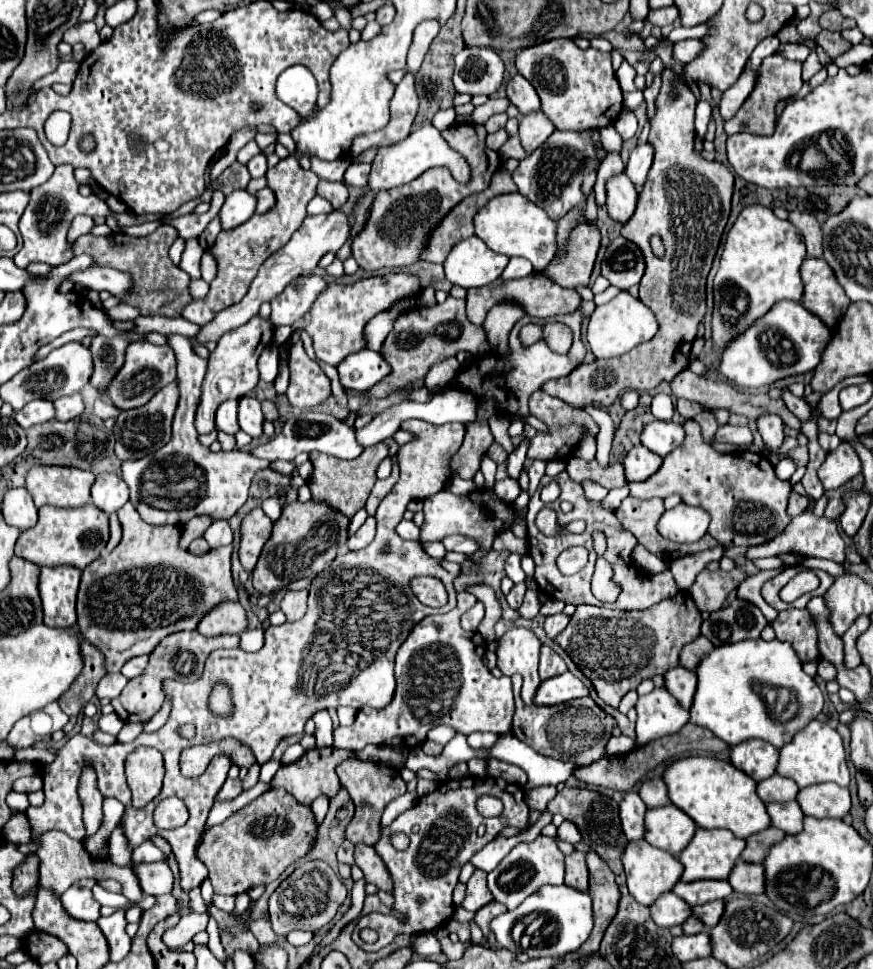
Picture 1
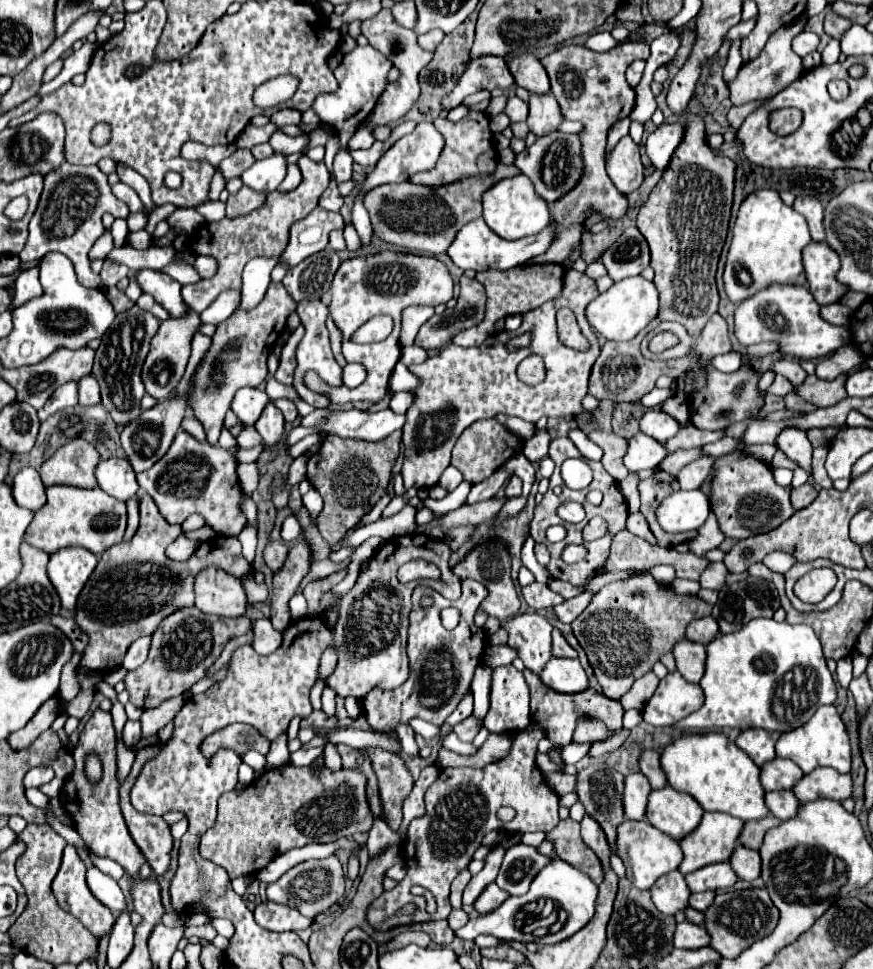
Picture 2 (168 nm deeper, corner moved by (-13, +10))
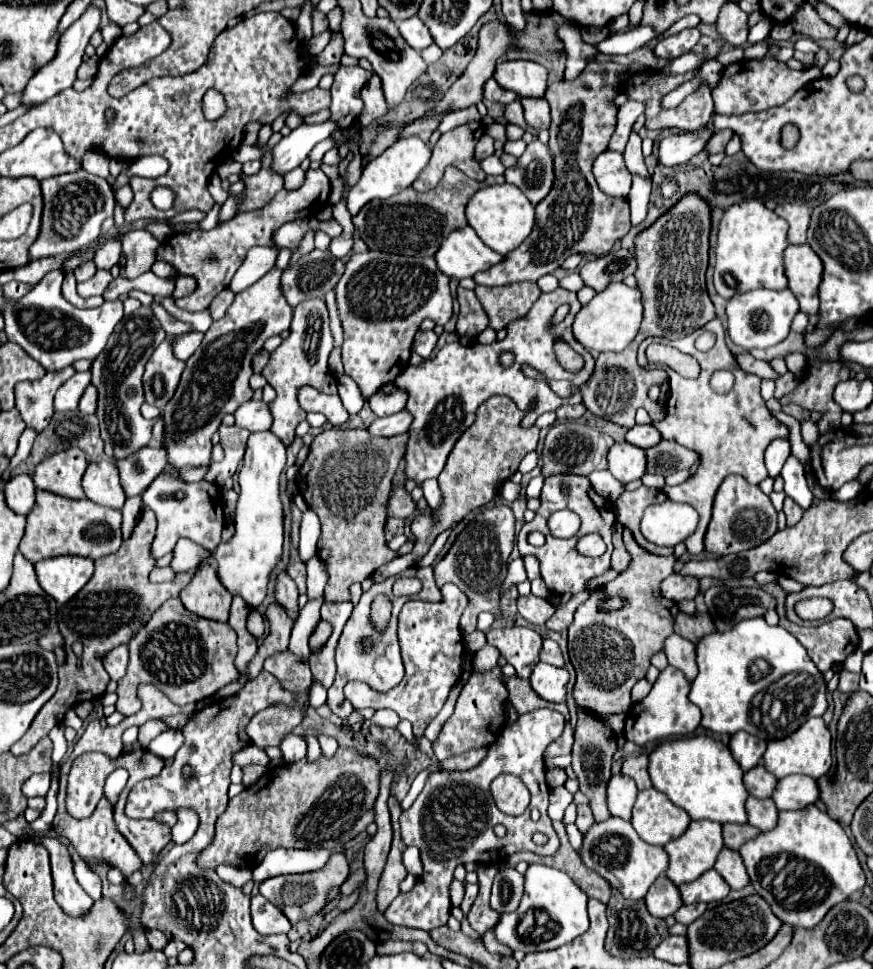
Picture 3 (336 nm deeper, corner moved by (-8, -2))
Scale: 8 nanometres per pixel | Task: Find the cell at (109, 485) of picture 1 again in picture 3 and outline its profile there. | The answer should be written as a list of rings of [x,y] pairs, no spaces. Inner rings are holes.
[[[111,460],[91,462],[87,466],[87,472],[83,476],[83,490],[89,500],[107,508],[121,510],[127,500],[119,482],[119,470]]]

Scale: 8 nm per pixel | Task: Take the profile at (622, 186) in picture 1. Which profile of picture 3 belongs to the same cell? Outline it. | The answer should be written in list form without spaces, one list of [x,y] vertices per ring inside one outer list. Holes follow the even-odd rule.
[[[605,150],[593,162],[593,174],[601,192],[607,196],[627,198],[631,190],[631,172],[625,168],[623,154]]]

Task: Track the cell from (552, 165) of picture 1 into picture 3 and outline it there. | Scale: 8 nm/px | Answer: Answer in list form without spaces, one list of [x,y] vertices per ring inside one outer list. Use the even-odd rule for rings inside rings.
[[[533,138],[517,164],[505,170],[505,180],[515,184],[533,206],[539,204],[553,188],[553,154],[539,142],[539,138]]]

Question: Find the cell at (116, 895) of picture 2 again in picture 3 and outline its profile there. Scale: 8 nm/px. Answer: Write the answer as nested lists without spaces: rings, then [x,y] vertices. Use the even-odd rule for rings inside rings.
[[[75,862],[75,876],[77,876],[77,882],[83,886],[83,890],[97,902],[101,898],[101,880],[99,876],[83,862]]]

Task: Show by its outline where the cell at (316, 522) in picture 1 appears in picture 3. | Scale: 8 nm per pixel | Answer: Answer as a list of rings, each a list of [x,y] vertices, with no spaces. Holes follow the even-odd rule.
[[[273,602],[267,606],[267,622],[269,622],[269,634],[267,638],[263,640],[263,644],[259,646],[255,658],[247,664],[247,672],[241,672],[239,678],[233,682],[233,684],[227,684],[225,688],[221,688],[215,696],[221,700],[221,698],[227,698],[227,696],[233,696],[235,692],[239,692],[251,678],[257,676],[257,672],[263,670],[263,662],[265,658],[273,656],[275,652],[283,652],[287,650],[289,646],[289,636],[291,636],[291,628],[293,628],[293,618],[285,612],[285,608],[281,608],[281,604]]]

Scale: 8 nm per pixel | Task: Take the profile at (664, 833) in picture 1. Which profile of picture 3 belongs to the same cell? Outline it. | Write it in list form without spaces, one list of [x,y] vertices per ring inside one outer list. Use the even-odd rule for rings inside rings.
[[[655,788],[639,792],[631,824],[637,834],[655,846],[665,846],[667,842],[679,838],[691,818],[687,812],[665,798],[665,794],[657,792]]]

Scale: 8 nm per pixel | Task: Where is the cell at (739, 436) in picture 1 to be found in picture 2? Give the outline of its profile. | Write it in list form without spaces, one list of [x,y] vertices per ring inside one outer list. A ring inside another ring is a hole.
[[[684,424],[680,426],[678,430],[678,436],[670,438],[664,442],[664,448],[668,454],[676,452],[676,450],[684,450],[684,448],[700,448],[704,444],[710,444],[710,442],[716,442],[724,436],[724,430],[718,430],[718,432],[702,432],[690,424]]]

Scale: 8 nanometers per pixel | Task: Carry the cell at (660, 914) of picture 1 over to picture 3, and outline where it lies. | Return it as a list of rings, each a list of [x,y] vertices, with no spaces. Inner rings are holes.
[[[665,876],[657,878],[651,884],[651,888],[649,888],[647,896],[645,896],[645,904],[647,904],[649,914],[657,916],[657,918],[673,916],[683,906],[677,886]]]

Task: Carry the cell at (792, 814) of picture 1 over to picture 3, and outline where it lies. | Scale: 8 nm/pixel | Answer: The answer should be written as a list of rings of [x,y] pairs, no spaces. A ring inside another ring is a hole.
[[[747,798],[747,814],[749,814],[749,824],[759,828],[761,832],[773,830],[779,820],[779,810],[773,804],[771,798],[767,800],[757,800],[757,798]]]

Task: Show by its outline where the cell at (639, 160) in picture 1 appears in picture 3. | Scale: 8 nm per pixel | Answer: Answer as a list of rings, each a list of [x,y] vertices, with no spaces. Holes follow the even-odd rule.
[[[699,128],[695,132],[685,134],[671,134],[659,140],[659,158],[657,162],[661,166],[677,166],[687,162],[691,156],[701,152],[711,138],[711,132],[707,128]]]

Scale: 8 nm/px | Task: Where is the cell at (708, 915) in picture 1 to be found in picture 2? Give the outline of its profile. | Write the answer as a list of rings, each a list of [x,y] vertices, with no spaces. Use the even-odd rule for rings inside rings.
[[[713,891],[700,892],[700,894],[692,894],[692,896],[690,896],[688,906],[690,906],[690,908],[694,908],[694,910],[704,912],[704,910],[712,904],[712,900],[714,900]]]

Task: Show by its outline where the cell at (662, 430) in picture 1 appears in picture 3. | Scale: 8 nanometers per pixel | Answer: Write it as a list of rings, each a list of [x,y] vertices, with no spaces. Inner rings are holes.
[[[645,424],[645,426],[633,426],[629,432],[627,432],[627,442],[631,442],[631,444],[635,444],[635,446],[639,446],[639,448],[643,448],[643,450],[647,450],[647,448],[651,448],[653,444],[659,444],[661,442],[661,434],[657,432],[657,428],[653,426],[653,424]]]

